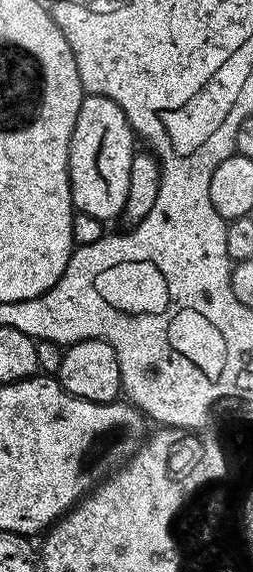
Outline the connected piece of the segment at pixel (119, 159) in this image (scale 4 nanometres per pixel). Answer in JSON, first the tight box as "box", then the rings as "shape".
{"box":[69,94,137,221],"shape":[[[84,94],[81,101],[81,113],[77,113],[77,125],[69,145],[69,181],[71,182],[71,202],[76,211],[89,213],[104,221],[122,216],[123,206],[129,197],[129,165],[137,150],[137,136],[127,123],[125,113],[117,101],[104,95]]]}

